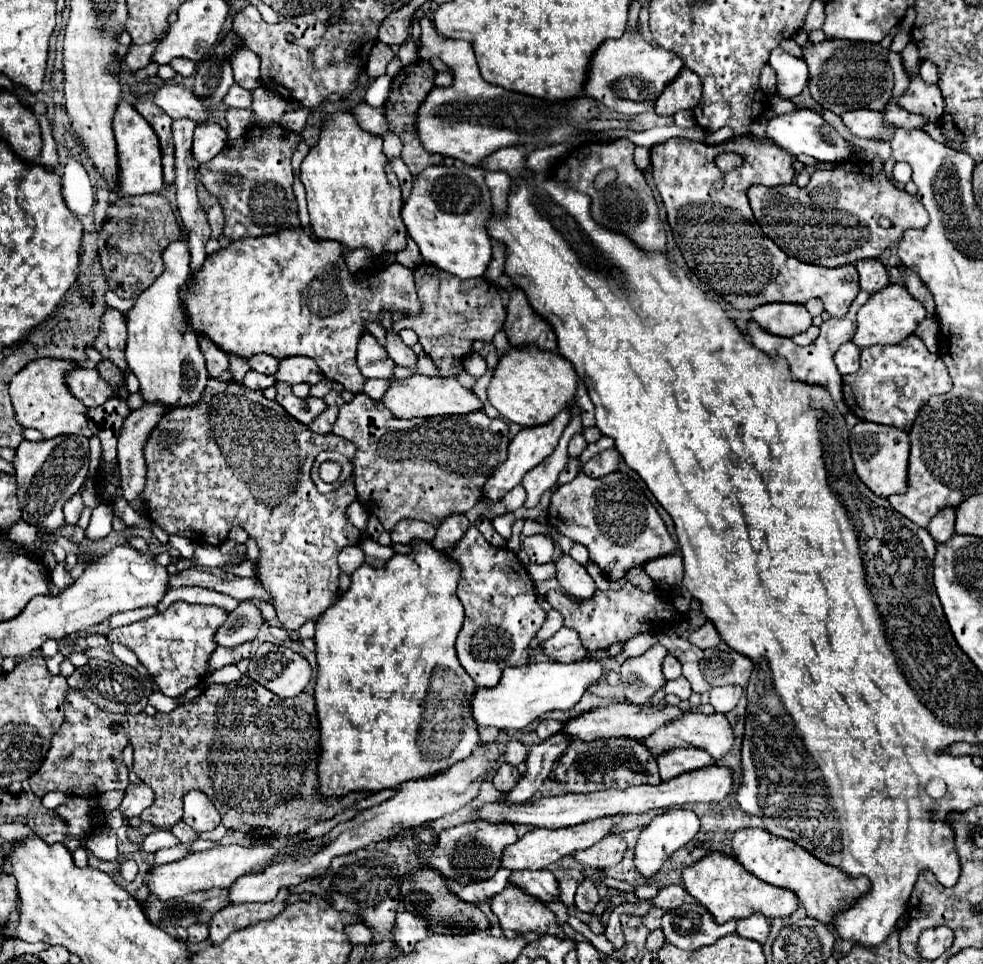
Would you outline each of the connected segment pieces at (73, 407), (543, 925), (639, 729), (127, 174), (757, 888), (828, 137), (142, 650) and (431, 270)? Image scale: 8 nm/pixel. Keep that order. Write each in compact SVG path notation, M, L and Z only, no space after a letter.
M38 358L24 366L10 380L10 398L14 404L16 420L24 428L40 430L44 438L54 438L60 434L82 434L90 438L92 432L86 424L86 406L66 388L66 372L78 366L80 362L70 358Z
M508 884L500 894L492 896L490 908L498 916L498 922L508 938L526 934L530 930L564 936L548 906L514 884Z
M614 702L610 706L600 706L596 710L584 712L578 718L572 718L566 724L566 732L572 738L580 738L580 740L596 740L596 738L610 738L610 736L634 736L634 738L646 738L650 736L656 728L660 728L662 724L666 724L668 720L676 720L678 716L684 716L686 712L680 710L678 706L664 706L664 708L656 708L652 704L646 704L642 708L638 708L636 704L626 704L626 702Z
M124 100L118 104L114 114L114 136L118 144L118 162L120 162L120 180L116 192L122 196L160 192L164 184L160 140L154 128L146 122L146 118L132 104Z
M712 852L704 856L700 862L686 868L682 872L682 878L684 878L684 888L700 904L704 904L706 910L710 910L710 914L714 916L714 920L718 920L718 924L724 924L732 918L740 920L754 912L762 912L766 918L790 916L800 906L800 900L798 896L794 896L794 892L758 880L744 866L740 866L732 856L724 856L722 852Z
M794 110L790 114L772 116L772 118L768 118L766 132L774 144L778 144L782 150L790 152L792 156L808 154L812 158L818 158L820 162L842 162L850 156L850 150L846 148L844 138L832 126L828 126L822 120L822 116L816 114L814 110Z
M174 602L162 614L154 614L146 620L112 628L108 632L108 642L118 642L134 650L138 660L154 676L160 692L174 698L196 686L206 674L206 662L216 650L214 632L226 620L226 610L218 606L202 606L188 602Z
M422 264L414 270L416 290L422 300L422 314L394 322L394 328L410 328L418 334L424 352L440 368L440 376L456 376L462 370L462 358L472 352L472 342L490 342L506 320L500 294L484 278L460 280L440 268Z

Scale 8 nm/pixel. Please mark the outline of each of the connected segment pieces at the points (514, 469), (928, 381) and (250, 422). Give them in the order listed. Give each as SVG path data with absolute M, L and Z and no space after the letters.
M566 408L566 410L560 410L548 424L540 424L540 426L532 426L532 428L520 430L514 436L514 440L510 442L510 446L508 446L508 450L510 450L508 460L502 466L498 466L496 472L490 476L490 480L484 484L484 496L488 500L500 500L508 490L518 486L528 470L538 466L544 458L548 458L554 452L554 448L556 448L556 444L560 440L560 434L568 426L568 422L570 422L570 410Z
M908 336L894 346L870 346L862 350L860 370L842 378L844 402L860 418L876 424L910 430L926 400L950 392L950 374L938 354L932 354L918 336Z
M208 378L202 400L194 408L170 408L150 432L144 444L148 474L142 502L148 518L160 522L162 530L198 544L218 546L222 538L228 538L232 526L242 526L260 548L256 576L270 592L278 620L286 630L298 630L306 620L316 620L334 604L340 574L336 556L346 544L356 544L360 530L344 514L346 506L356 500L354 474L330 494L320 494L310 480L310 454L336 450L354 460L356 446L336 434L314 434L298 420L292 420L290 426L290 420L288 412L276 400L268 400L260 390Z

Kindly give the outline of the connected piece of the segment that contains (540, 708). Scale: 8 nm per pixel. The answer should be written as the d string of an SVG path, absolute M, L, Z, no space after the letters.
M596 660L582 662L544 662L526 664L520 668L504 668L502 680L494 688L476 688L470 698L470 710L478 728L494 726L500 730L524 730L532 720L548 710L570 710L590 684L604 676L602 664Z

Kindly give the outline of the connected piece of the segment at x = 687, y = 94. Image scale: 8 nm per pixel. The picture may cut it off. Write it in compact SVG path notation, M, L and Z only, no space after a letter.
M682 68L682 76L662 92L656 100L656 112L662 116L672 116L678 110L690 110L694 108L702 98L702 80L690 72L688 68Z

